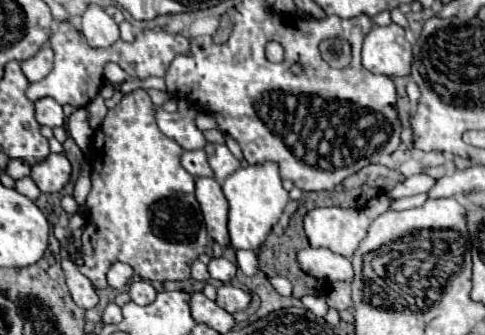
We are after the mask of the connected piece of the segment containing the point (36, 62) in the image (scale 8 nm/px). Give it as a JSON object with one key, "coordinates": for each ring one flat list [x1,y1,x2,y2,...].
{"coordinates":[[44,44,40,52,28,60,22,62,22,72,30,82,42,80,52,70,52,48,50,44]]}

